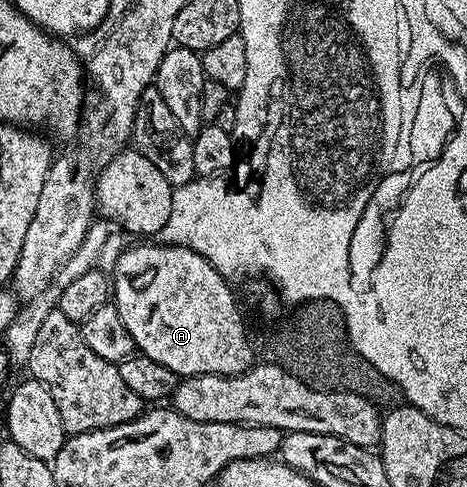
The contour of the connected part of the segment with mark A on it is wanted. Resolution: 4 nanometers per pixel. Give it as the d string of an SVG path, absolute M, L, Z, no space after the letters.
M130 244L111 270L111 301L119 318L130 332L136 348L155 363L171 367L178 378L199 377L202 373L242 373L254 364L255 354L245 338L241 306L237 304L230 283L203 255L187 245Z

